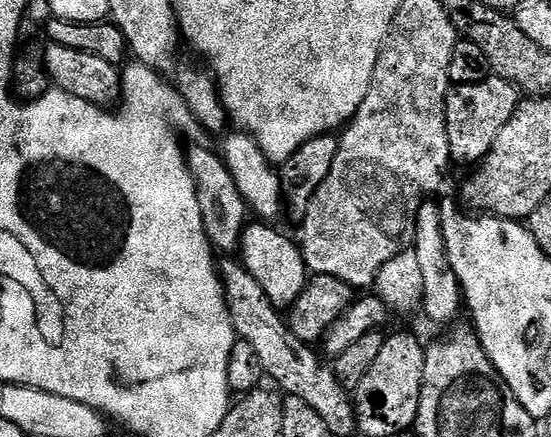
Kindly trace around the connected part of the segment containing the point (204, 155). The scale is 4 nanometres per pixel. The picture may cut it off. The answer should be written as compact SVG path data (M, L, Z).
M204 145L187 146L186 156L188 159L188 169L192 173L192 178L196 180L196 194L198 195L198 203L202 207L202 221L206 227L206 235L211 239L213 246L217 250L220 249L224 255L232 255L240 249L240 240L244 234L244 226L249 224L250 210L246 199L240 191L238 185L234 183L234 175L230 175L228 164L224 161L223 156L219 152L216 153L212 149L207 149Z

